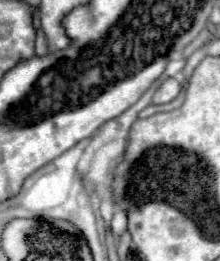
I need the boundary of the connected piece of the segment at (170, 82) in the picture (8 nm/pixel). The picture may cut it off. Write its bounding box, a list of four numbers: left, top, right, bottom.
[152,78,182,104]

